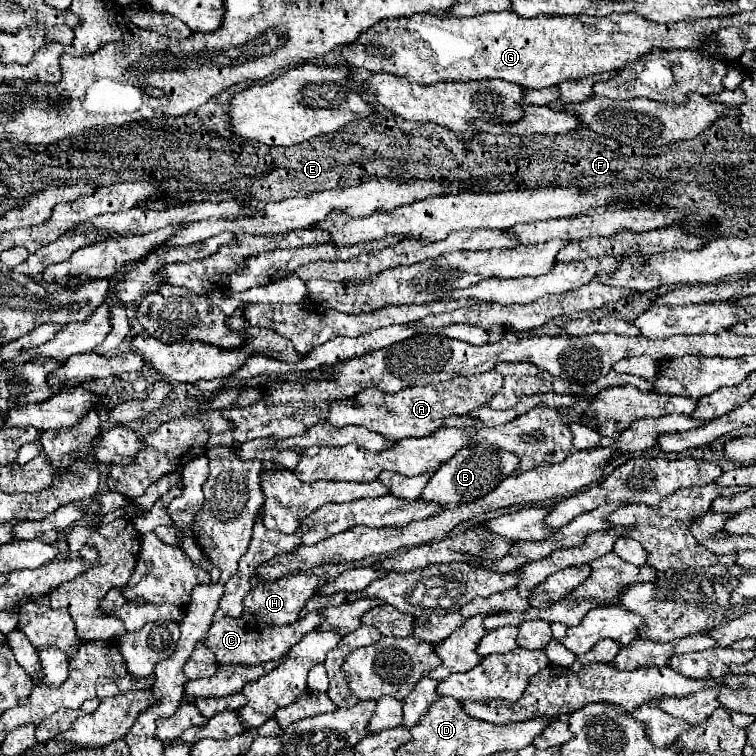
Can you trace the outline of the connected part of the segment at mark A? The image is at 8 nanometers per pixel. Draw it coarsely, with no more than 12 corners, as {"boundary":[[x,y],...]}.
{"boundary":[[485,372],[397,394],[365,388],[333,402],[331,426],[397,442],[437,430],[499,392]]}

